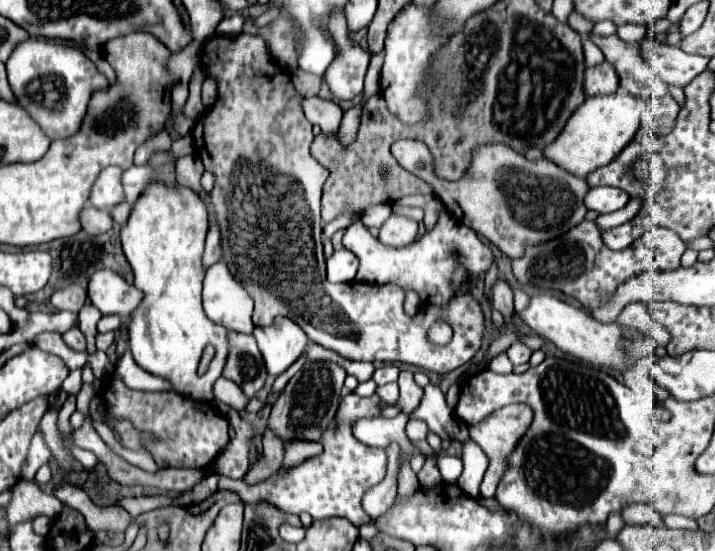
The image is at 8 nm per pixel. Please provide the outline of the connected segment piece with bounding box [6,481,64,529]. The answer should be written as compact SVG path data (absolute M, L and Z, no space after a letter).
M20 481L16 489L12 489L12 501L8 505L8 523L10 529L30 517L46 515L56 519L58 513L64 509L64 503L58 497L44 493L36 481Z

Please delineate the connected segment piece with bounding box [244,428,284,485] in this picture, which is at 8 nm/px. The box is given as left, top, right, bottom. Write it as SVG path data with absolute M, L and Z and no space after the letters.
M266 428L262 444L262 457L246 473L246 479L244 479L246 485L258 485L258 483L270 479L281 468L284 458L284 446L279 437L271 429Z

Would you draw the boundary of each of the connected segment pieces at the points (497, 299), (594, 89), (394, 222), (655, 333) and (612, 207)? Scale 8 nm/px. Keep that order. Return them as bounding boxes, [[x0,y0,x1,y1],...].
[[490,279,514,317],[584,61,620,97],[378,213,418,247],[616,303,672,347],[584,187,628,213]]

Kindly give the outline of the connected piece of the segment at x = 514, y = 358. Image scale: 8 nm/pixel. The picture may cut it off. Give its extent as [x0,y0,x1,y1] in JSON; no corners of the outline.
[506,343,532,365]

